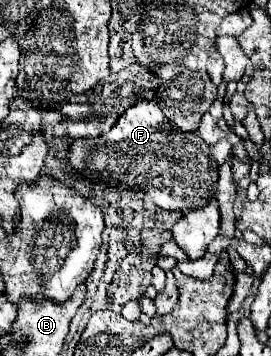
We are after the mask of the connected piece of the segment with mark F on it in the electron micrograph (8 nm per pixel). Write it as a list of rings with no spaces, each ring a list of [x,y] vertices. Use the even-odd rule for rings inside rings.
[[[137,103],[117,119],[117,125],[113,125],[109,133],[87,143],[85,139],[71,141],[67,149],[67,167],[45,167],[43,175],[53,175],[53,179],[59,179],[59,183],[75,187],[75,191],[81,193],[85,199],[97,203],[103,209],[105,217],[121,217],[121,213],[125,213],[125,205],[131,203],[131,197],[145,195],[149,205],[161,207],[165,211],[187,211],[205,207],[205,203],[209,203],[217,191],[219,165],[213,159],[209,145],[201,141],[197,133],[185,133],[185,139],[169,139],[169,135],[161,135],[165,127],[171,125],[157,103]]]

